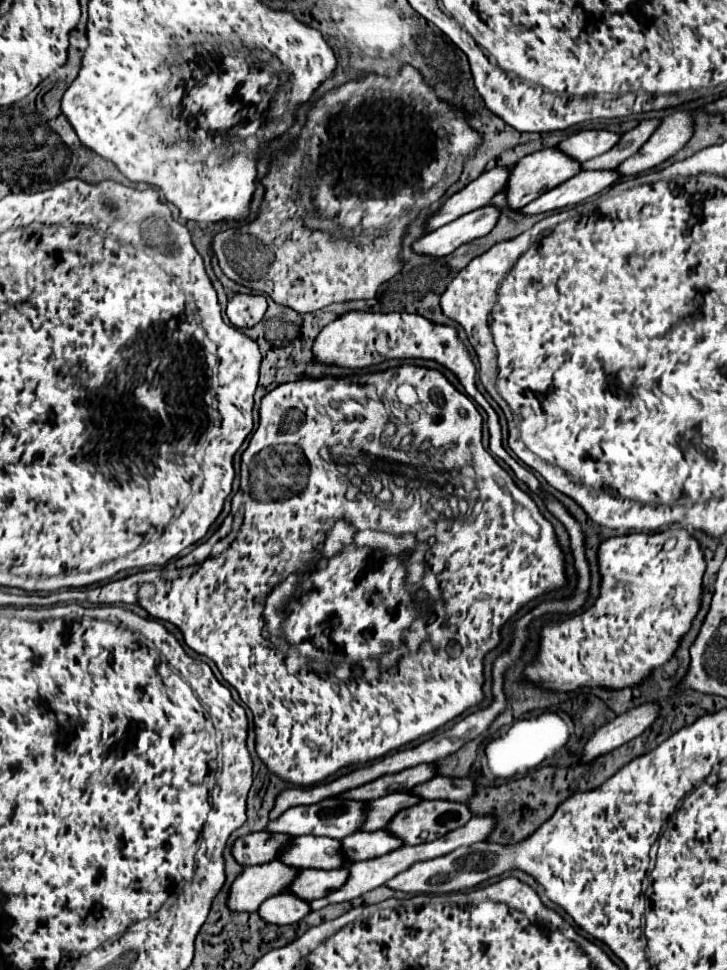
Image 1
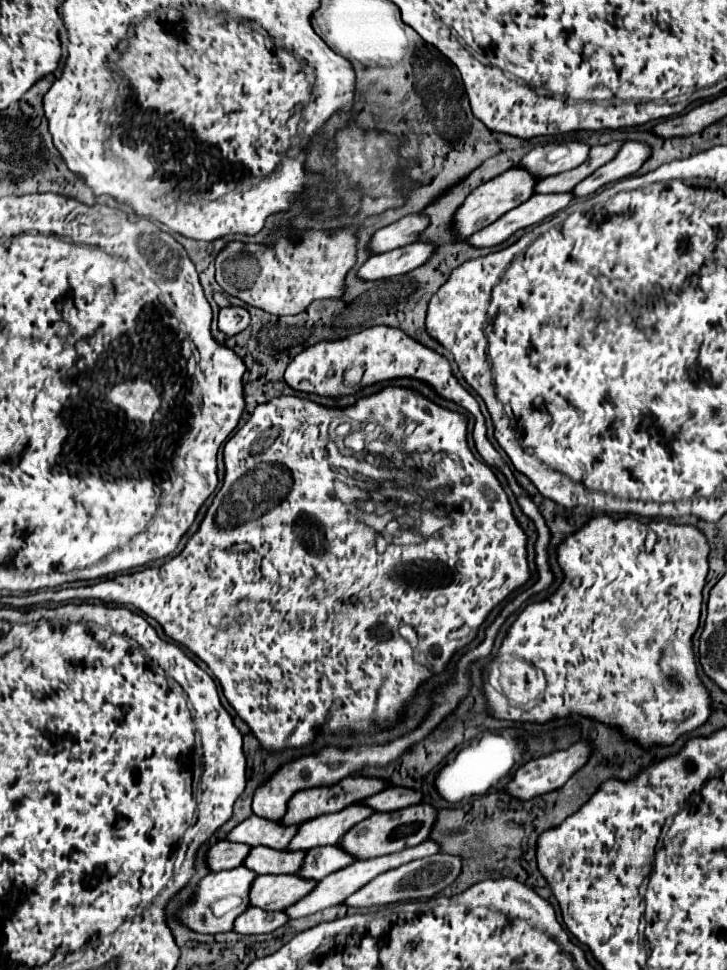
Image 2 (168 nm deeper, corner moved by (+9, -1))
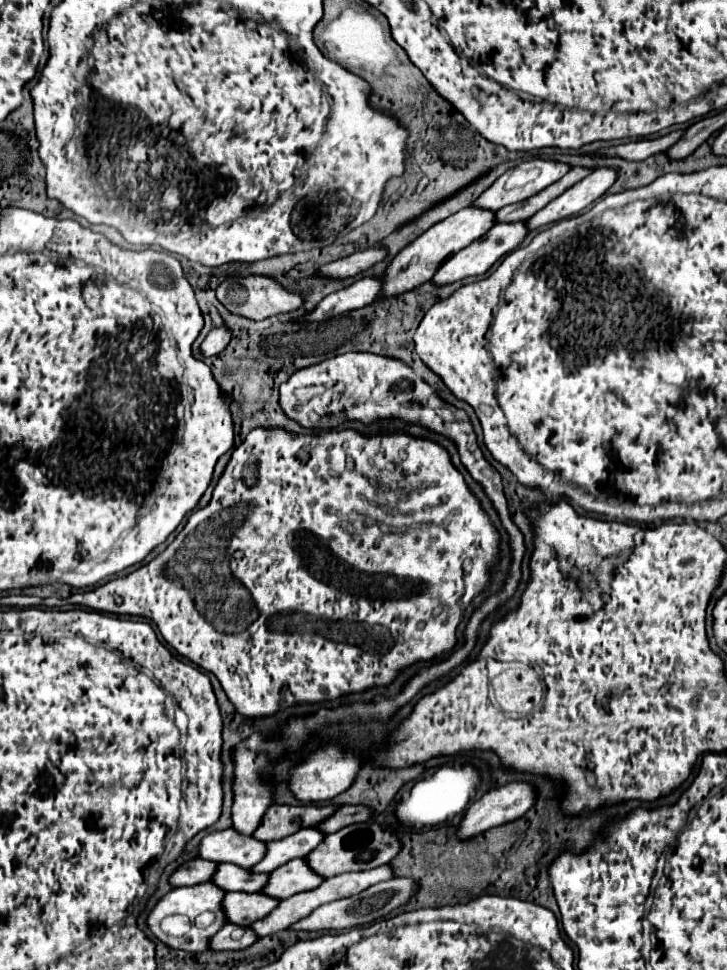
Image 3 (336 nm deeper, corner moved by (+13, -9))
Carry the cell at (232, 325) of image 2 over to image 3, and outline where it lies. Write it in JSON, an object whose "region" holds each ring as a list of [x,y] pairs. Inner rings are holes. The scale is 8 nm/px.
{"region":[[[221,327],[221,329],[213,329],[205,339],[203,339],[203,343],[201,343],[201,355],[203,357],[213,357],[213,355],[217,355],[217,353],[221,353],[223,349],[225,349],[225,345],[229,343],[229,331],[225,329],[225,327]]]}

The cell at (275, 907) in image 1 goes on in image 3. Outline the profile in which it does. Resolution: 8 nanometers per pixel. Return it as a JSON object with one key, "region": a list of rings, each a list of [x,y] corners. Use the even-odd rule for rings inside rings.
{"region":[[[227,925],[225,929],[219,929],[213,935],[213,941],[209,941],[211,951],[237,951],[253,945],[257,941],[257,935],[249,927],[237,927],[237,925]]]}

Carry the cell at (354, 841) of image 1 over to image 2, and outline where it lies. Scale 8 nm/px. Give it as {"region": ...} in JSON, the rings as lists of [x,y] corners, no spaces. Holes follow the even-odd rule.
{"region":[[[325,845],[325,847],[317,847],[317,849],[307,851],[305,863],[303,863],[303,869],[299,871],[299,875],[307,877],[307,879],[321,881],[327,875],[331,875],[331,873],[335,873],[355,861],[357,859],[349,857],[349,853],[339,849],[339,845]]]}

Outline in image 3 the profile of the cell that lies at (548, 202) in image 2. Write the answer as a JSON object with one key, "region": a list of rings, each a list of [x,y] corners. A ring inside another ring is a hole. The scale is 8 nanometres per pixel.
{"region":[[[497,223],[493,225],[481,239],[473,241],[469,247],[461,249],[459,253],[455,253],[453,257],[449,257],[441,269],[437,269],[437,273],[433,275],[433,285],[447,285],[447,283],[455,283],[455,281],[461,281],[461,279],[467,279],[467,277],[477,277],[477,275],[483,275],[491,269],[491,265],[501,259],[503,255],[511,253],[527,235],[527,229],[525,229],[525,223]]]}

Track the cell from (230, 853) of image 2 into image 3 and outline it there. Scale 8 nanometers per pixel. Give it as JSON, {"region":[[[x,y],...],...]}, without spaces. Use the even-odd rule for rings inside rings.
{"region":[[[191,859],[187,863],[183,863],[171,877],[169,883],[171,887],[185,887],[185,885],[199,885],[199,883],[207,883],[213,873],[215,873],[213,863],[205,861],[205,859]]]}

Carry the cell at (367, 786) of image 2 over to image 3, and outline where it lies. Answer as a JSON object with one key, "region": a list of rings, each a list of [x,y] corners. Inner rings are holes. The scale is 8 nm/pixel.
{"region":[[[271,805],[261,819],[261,825],[255,829],[253,837],[257,841],[275,841],[283,839],[303,827],[315,827],[319,821],[329,817],[337,807],[319,807],[319,805]]]}

